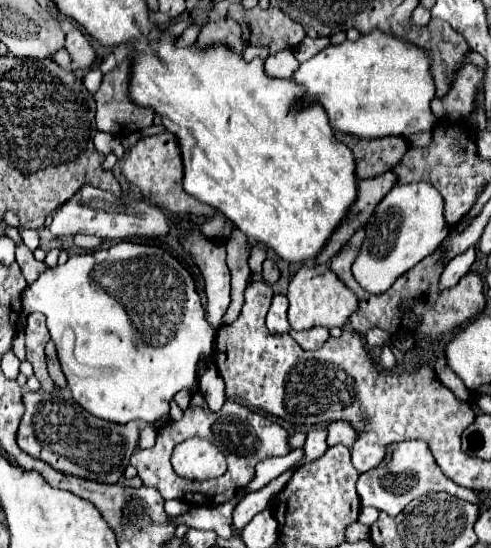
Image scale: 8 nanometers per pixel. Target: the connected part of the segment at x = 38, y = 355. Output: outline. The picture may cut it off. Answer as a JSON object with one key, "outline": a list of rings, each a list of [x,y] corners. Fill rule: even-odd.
{"outline":[[[31,313],[25,327],[25,345],[27,345],[27,361],[35,369],[35,377],[41,383],[43,391],[57,391],[55,383],[49,379],[47,373],[47,359],[45,359],[45,343],[49,341],[49,331],[45,325],[43,313]]]}

